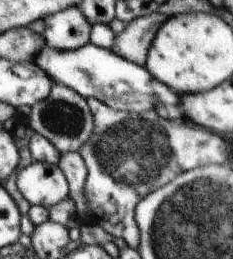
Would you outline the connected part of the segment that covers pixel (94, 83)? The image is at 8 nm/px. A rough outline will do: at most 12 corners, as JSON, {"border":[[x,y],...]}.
{"border":[[44,43],[31,62],[85,99],[140,114],[178,95],[110,49]]}

